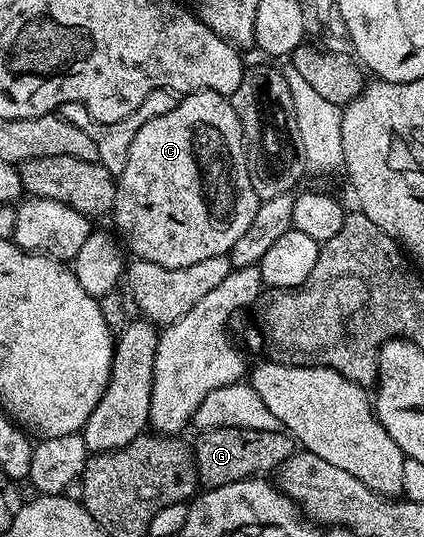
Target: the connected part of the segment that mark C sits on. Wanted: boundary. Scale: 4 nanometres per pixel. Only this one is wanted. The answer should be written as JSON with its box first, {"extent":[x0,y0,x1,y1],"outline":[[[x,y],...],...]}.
{"extent":[112,91,258,267],"outline":[[[212,91],[185,94],[172,111],[148,119],[136,131],[128,167],[117,174],[116,180],[118,190],[112,218],[119,230],[114,229],[135,258],[160,263],[160,267],[192,267],[200,259],[229,254],[236,239],[248,231],[248,223],[252,223],[252,215],[258,210],[258,196],[252,191],[252,179],[248,179],[246,142],[242,139],[240,119],[229,100]]]}

